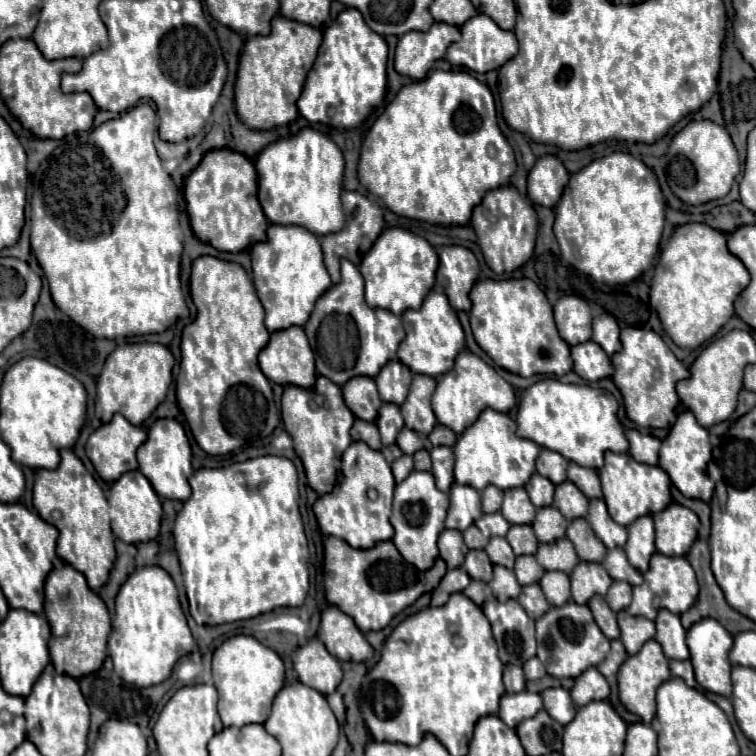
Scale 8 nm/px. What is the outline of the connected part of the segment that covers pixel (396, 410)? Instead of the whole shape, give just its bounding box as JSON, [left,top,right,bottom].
[376,403,404,445]

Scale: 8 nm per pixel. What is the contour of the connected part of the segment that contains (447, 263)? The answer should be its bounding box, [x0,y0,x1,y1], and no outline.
[436,245,478,311]

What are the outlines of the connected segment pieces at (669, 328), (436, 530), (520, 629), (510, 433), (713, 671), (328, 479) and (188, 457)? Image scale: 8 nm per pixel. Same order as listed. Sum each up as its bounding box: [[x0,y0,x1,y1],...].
[[650,223,750,349],[390,471,448,571],[482,599,536,665],[454,409,540,491],[686,619,732,697],[282,375,354,495],[137,419,192,501]]

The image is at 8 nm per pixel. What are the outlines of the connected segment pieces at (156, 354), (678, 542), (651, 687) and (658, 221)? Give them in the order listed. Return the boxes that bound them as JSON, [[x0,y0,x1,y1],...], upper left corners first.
[[98,343,174,425],[654,503,700,555],[618,641,670,723],[554,153,664,285]]

